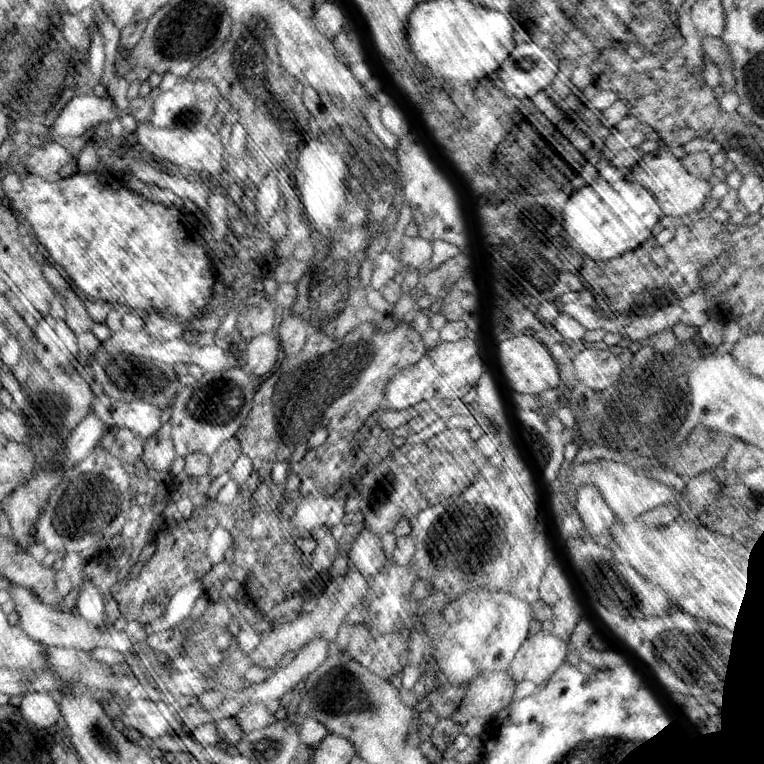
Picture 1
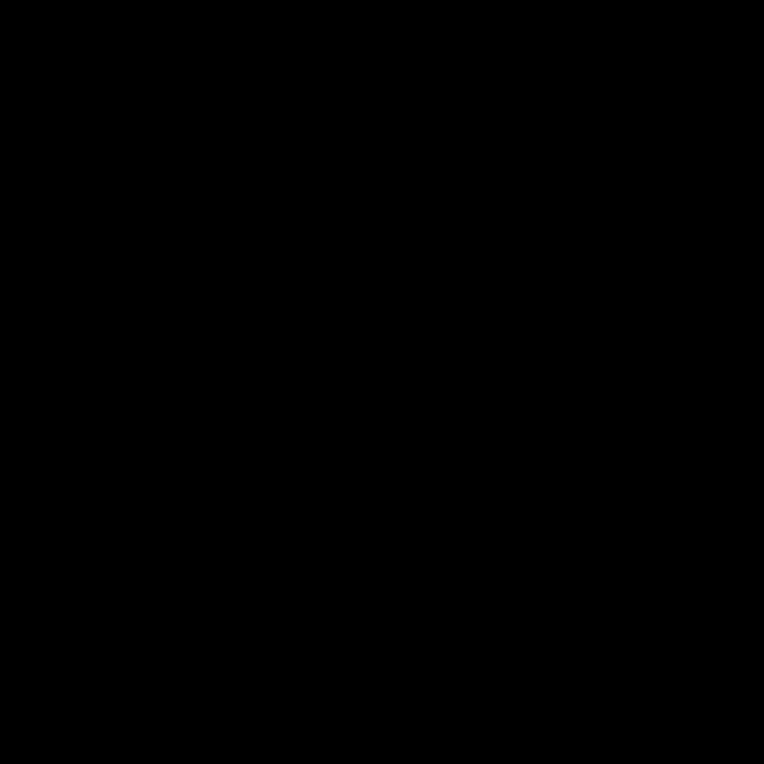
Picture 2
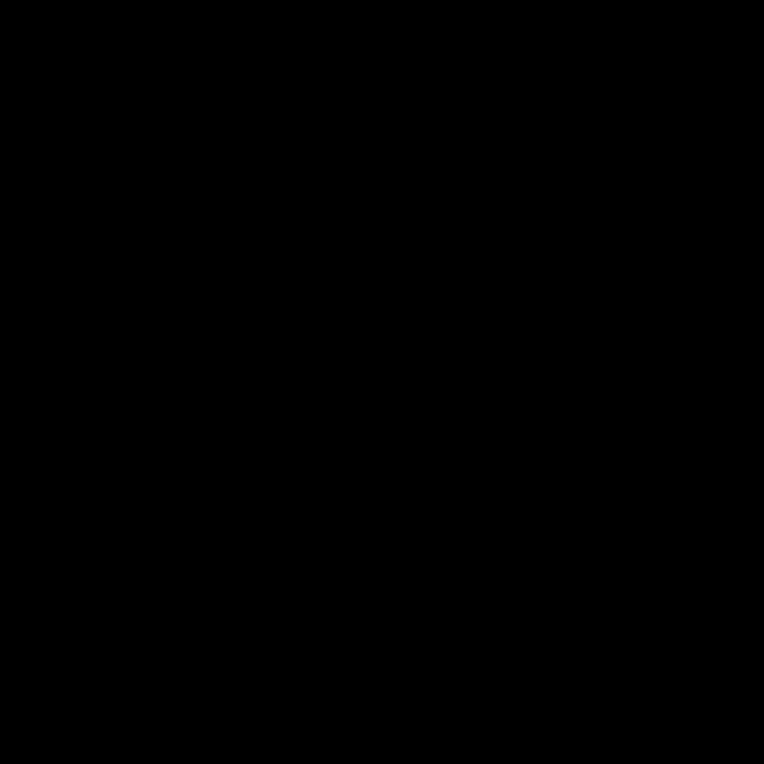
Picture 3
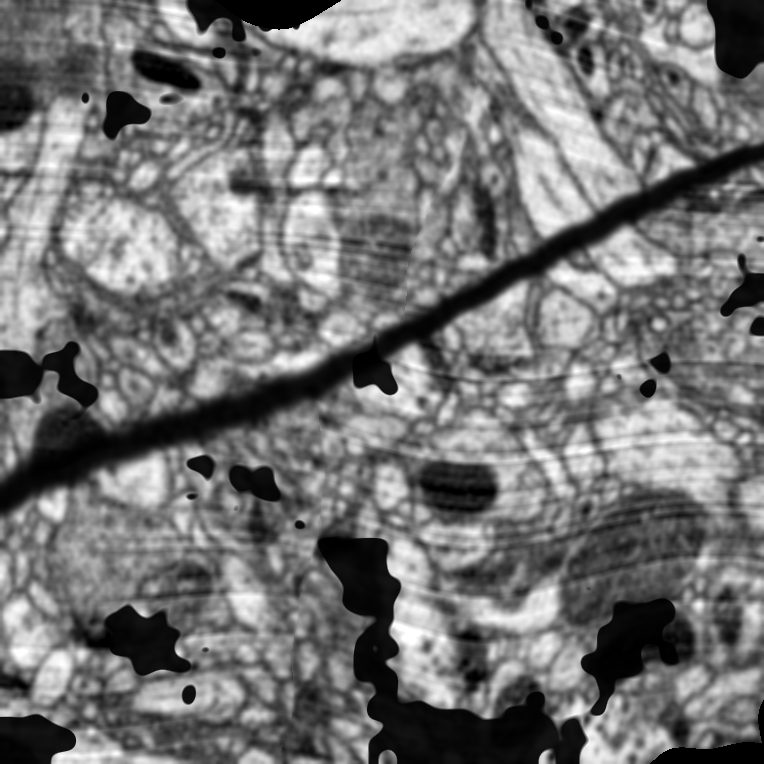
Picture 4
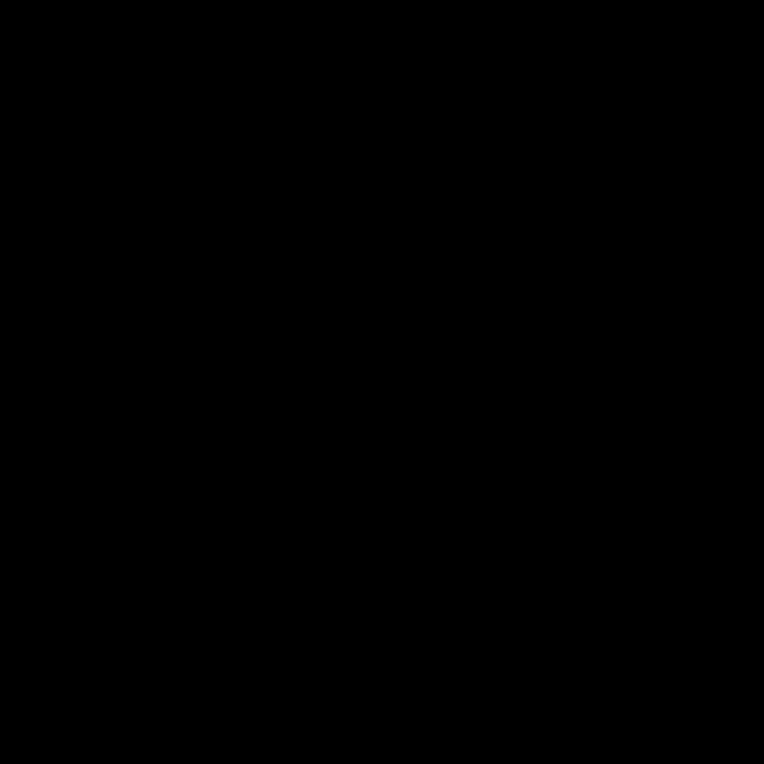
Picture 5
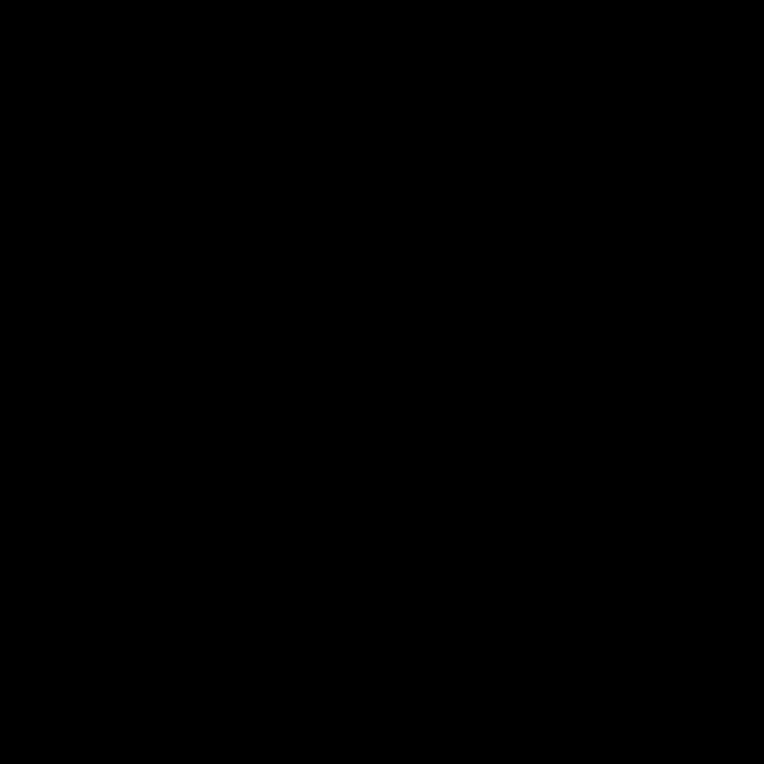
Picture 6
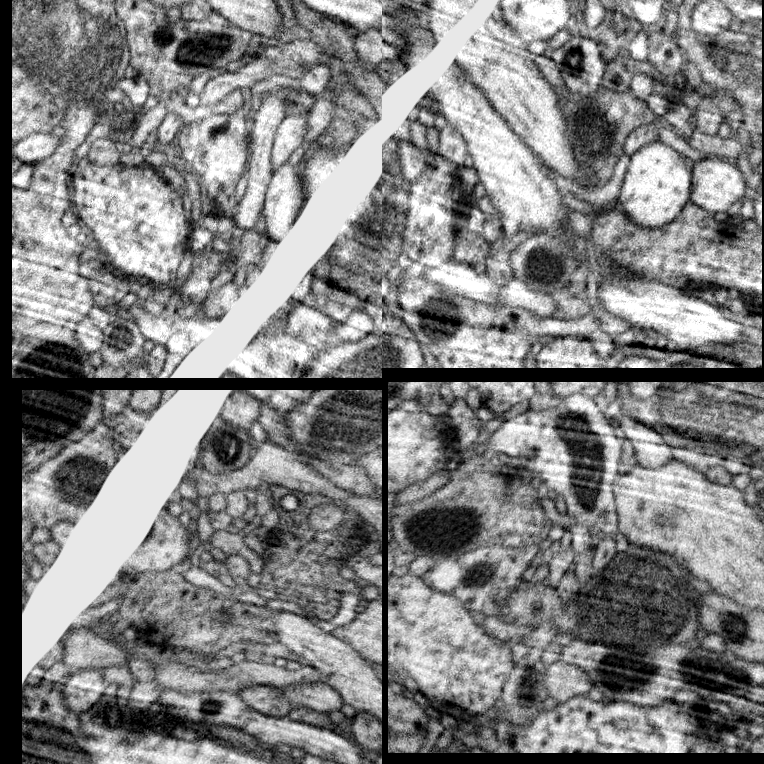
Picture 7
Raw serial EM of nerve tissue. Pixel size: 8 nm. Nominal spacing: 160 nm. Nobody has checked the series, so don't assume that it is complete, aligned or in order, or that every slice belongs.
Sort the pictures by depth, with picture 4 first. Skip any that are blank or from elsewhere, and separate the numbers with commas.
4, 7, 1

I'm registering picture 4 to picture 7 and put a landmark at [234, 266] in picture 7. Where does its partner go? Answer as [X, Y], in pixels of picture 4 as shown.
[259, 309]

